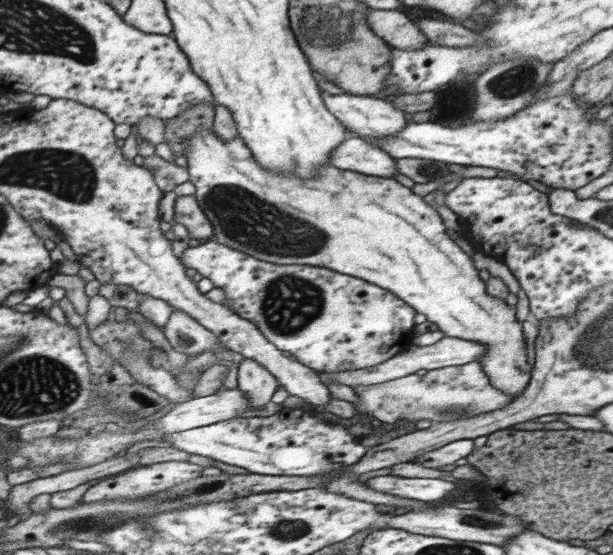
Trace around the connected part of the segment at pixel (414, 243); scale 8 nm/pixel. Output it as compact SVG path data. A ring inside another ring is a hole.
M199 128L199 132L193 132L187 140L181 142L185 146L185 154L187 158L187 171L189 171L189 181L195 187L195 196L199 203L203 206L203 211L208 215L208 219L212 221L215 226L215 235L211 240L217 241L219 244L224 244L227 247L237 249L245 254L251 255L259 260L264 260L278 265L298 264L309 265L314 267L329 268L341 274L347 274L363 279L377 287L383 288L403 300L409 307L423 314L427 321L436 324L439 331L443 332L445 337L459 338L461 340L471 340L471 342L478 342L486 347L486 354L480 356L477 361L481 364L483 372L489 376L493 388L497 388L503 394L509 396L519 396L531 378L532 367L529 365L527 359L527 348L525 344L525 334L523 334L523 324L517 319L516 306L508 306L506 300L494 298L486 292L486 283L479 277L479 271L473 265L473 259L467 252L464 252L453 241L451 233L445 227L443 220L437 210L429 205L423 197L413 193L411 189L405 187L395 179L383 178L379 176L366 175L357 171L343 170L335 167L335 165L326 165L317 168L315 176L319 178L301 178L301 176L291 176L291 174L273 174L265 168L261 168L261 164L257 164L257 160L253 158L253 152L247 148L247 144L238 136L233 140L224 142L211 128Z

